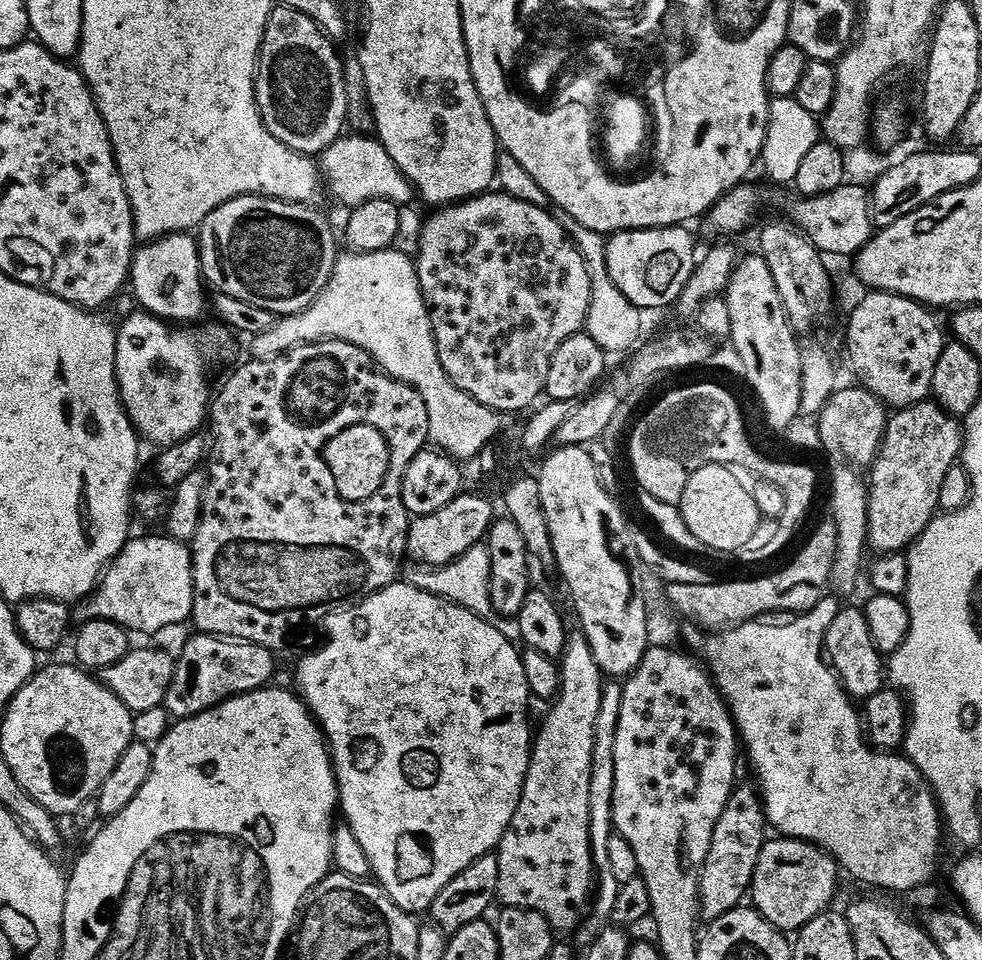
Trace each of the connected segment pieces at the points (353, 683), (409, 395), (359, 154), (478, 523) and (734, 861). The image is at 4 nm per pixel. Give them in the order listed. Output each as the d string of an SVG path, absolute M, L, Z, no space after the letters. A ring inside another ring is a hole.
M395 582L366 598L358 606L345 612L335 612L333 616L328 617L326 627L329 644L318 649L313 656L306 657L296 672L296 680L300 683L299 695L316 717L320 731L324 733L332 758L332 769L336 771L336 788L340 791L338 804L342 809L342 816L344 812L343 819L354 830L354 838L358 838L362 850L366 850L372 876L384 889L384 893L404 912L427 913L434 898L438 898L439 892L451 880L499 845L514 818L514 810L524 789L524 779L528 773L528 761L534 743L533 729L528 729L530 693L526 682L524 657L521 649L516 649L517 645L507 640L496 629L495 623L489 622L483 616L475 616L462 606L451 604L441 596L423 592L421 588L407 582ZM480 692L484 696L484 720L480 720Z
M375 372L372 375L372 381L365 386L365 389L372 398L372 404L367 407L367 412L378 416L371 425L385 436L390 448L391 463L387 474L390 477L390 486L398 486L404 481L412 460L429 443L429 411L426 410L426 404L415 388L387 374Z
M351 134L333 142L324 149L318 164L322 169L322 180L332 191L332 196L348 210L362 206L371 200L389 200L401 206L407 206L414 200L411 182L404 177L402 170L390 158L388 151L379 139L368 134Z
M462 492L444 508L415 517L409 523L407 557L423 567L449 567L466 550L472 549L487 537L495 518L494 506L488 499Z
M741 783L726 802L726 810L722 818L718 818L718 826L714 826L714 838L710 842L708 857L704 863L704 870L700 873L700 906L705 921L716 920L726 914L731 908L741 907L743 898L752 887L752 876L758 866L759 855L766 841L766 817L764 814L764 801L757 789L748 784Z

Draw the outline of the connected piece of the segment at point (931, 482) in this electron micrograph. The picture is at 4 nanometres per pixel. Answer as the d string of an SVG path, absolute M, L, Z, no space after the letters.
M925 402L922 404L915 404L909 408L901 408L888 421L888 428L884 432L884 440L880 443L880 453L876 456L876 463L871 465L870 473L872 472L872 480L870 476L870 483L867 485L868 489L868 523L866 525L867 535L870 537L870 548L876 554L900 554L909 546L919 540L923 532L932 525L933 520L938 515L940 508L940 491L942 490L942 482L946 482L947 471L951 468L957 467L958 461L961 459L964 451L964 428L961 421L957 417L948 415L939 404L935 402Z

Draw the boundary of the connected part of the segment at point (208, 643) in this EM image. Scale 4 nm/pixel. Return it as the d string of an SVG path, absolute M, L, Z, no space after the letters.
M192 634L185 642L180 656L178 652L176 673L164 695L163 707L168 708L172 718L188 720L217 708L230 698L269 687L275 681L272 679L276 676L276 656L273 649L258 646L254 642Z

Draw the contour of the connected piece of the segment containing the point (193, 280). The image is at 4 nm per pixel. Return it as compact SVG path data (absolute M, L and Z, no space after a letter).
M192 234L163 236L161 240L145 243L135 253L130 273L130 288L136 291L136 300L143 311L169 322L200 322L204 316L204 288L206 281L200 269L200 245Z

